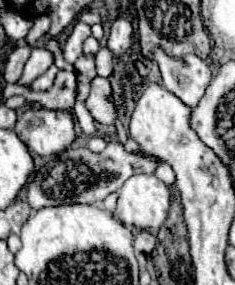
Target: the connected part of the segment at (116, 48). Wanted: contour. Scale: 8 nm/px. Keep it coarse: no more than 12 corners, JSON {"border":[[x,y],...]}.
{"border":[[119,16],[111,24],[107,48],[121,58],[131,46],[131,22]]}

